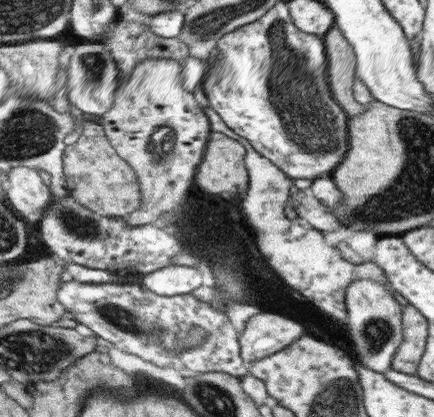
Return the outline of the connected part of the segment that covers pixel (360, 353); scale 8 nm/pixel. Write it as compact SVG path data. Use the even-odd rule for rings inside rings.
M370 279L353 280L344 298L347 303L344 328L353 348L353 358L359 366L379 373L390 369L391 356L395 354L402 338L402 306L383 287Z

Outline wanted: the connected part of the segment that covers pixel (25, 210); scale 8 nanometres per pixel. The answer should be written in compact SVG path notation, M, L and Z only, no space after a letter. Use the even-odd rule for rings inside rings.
M27 166L10 167L7 170L7 200L25 222L38 222L43 208L51 200L48 186L39 174Z

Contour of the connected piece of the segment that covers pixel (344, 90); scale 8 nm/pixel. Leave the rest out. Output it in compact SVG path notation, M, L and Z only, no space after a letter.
M335 26L324 35L324 44L328 54L329 88L332 89L336 103L344 108L349 118L355 118L365 107L355 101L351 94L356 80L353 50Z

